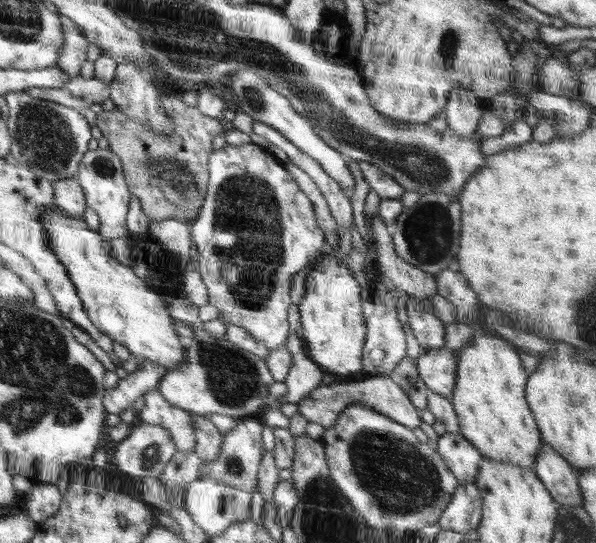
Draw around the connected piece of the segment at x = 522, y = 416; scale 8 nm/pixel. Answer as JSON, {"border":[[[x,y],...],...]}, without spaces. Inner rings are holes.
{"border":[[[476,334],[471,341],[461,348],[457,358],[458,376],[452,391],[451,403],[456,411],[459,432],[464,435],[484,457],[503,463],[512,463],[533,470],[533,464],[540,445],[544,443],[537,427],[535,415],[530,410],[525,397],[528,376],[517,353],[517,348],[509,345],[500,337]]]}

